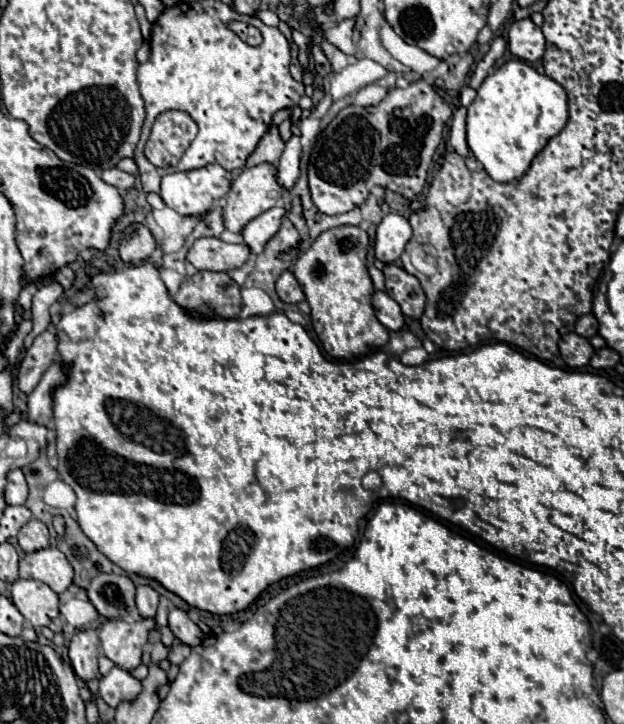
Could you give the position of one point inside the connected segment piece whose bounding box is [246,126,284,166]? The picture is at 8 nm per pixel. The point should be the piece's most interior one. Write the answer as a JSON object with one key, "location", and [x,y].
{"location":[271,146]}

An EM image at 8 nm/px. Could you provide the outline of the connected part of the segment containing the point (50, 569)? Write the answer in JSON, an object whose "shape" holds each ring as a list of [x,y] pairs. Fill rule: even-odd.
{"shape":[[[42,548],[20,558],[20,578],[34,578],[48,584],[56,594],[64,592],[72,584],[72,566],[64,554],[54,548]]]}

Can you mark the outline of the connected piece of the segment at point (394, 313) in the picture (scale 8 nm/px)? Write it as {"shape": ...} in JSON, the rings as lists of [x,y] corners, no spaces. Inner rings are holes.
{"shape":[[[376,292],[374,294],[374,308],[376,308],[376,316],[378,320],[388,328],[388,330],[402,330],[404,328],[404,316],[400,306],[396,306],[396,302],[386,294],[386,292]]]}

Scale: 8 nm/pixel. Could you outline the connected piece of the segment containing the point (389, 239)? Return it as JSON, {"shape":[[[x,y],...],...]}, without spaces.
{"shape":[[[400,214],[384,216],[384,220],[378,224],[374,238],[376,258],[386,264],[396,262],[402,256],[410,238],[412,238],[412,226],[404,216]]]}

